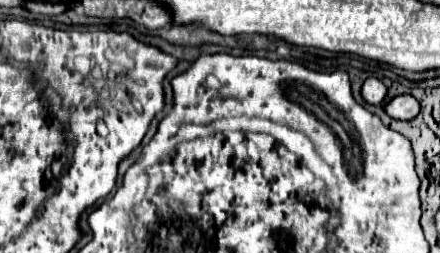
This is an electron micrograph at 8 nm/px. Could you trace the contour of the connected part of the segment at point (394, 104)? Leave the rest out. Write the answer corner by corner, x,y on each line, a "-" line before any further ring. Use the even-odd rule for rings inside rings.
398,95
386,105
386,113
394,119
410,121
420,113
420,103
412,95

